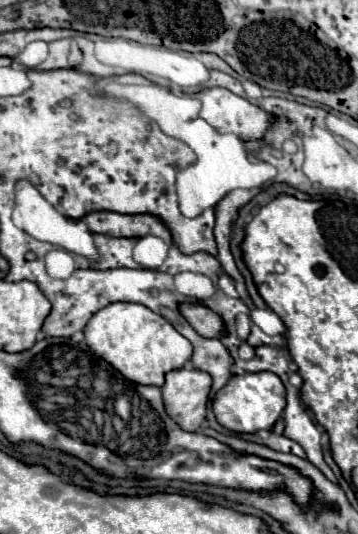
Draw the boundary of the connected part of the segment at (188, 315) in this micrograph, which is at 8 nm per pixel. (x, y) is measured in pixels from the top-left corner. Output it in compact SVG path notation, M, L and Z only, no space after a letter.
M183 302L179 312L205 338L217 338L217 334L221 334L221 326L225 326L223 320L201 302Z

